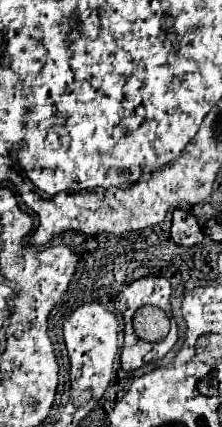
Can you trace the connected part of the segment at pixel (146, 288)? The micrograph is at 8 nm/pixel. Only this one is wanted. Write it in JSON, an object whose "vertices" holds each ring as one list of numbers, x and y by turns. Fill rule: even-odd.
{"vertices":[[142,277,130,283,116,299,114,307,124,319,124,329,132,323,132,315,142,305,154,305,170,315,170,283,164,277]]}

